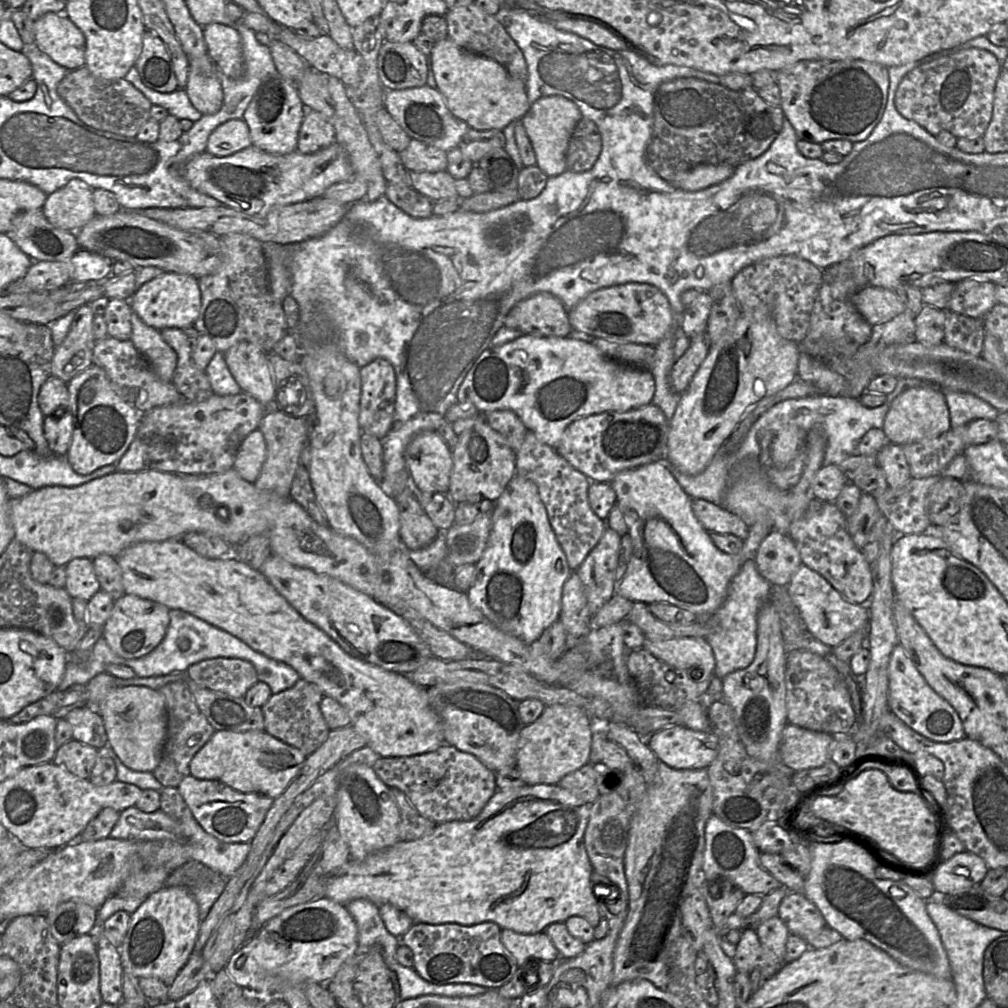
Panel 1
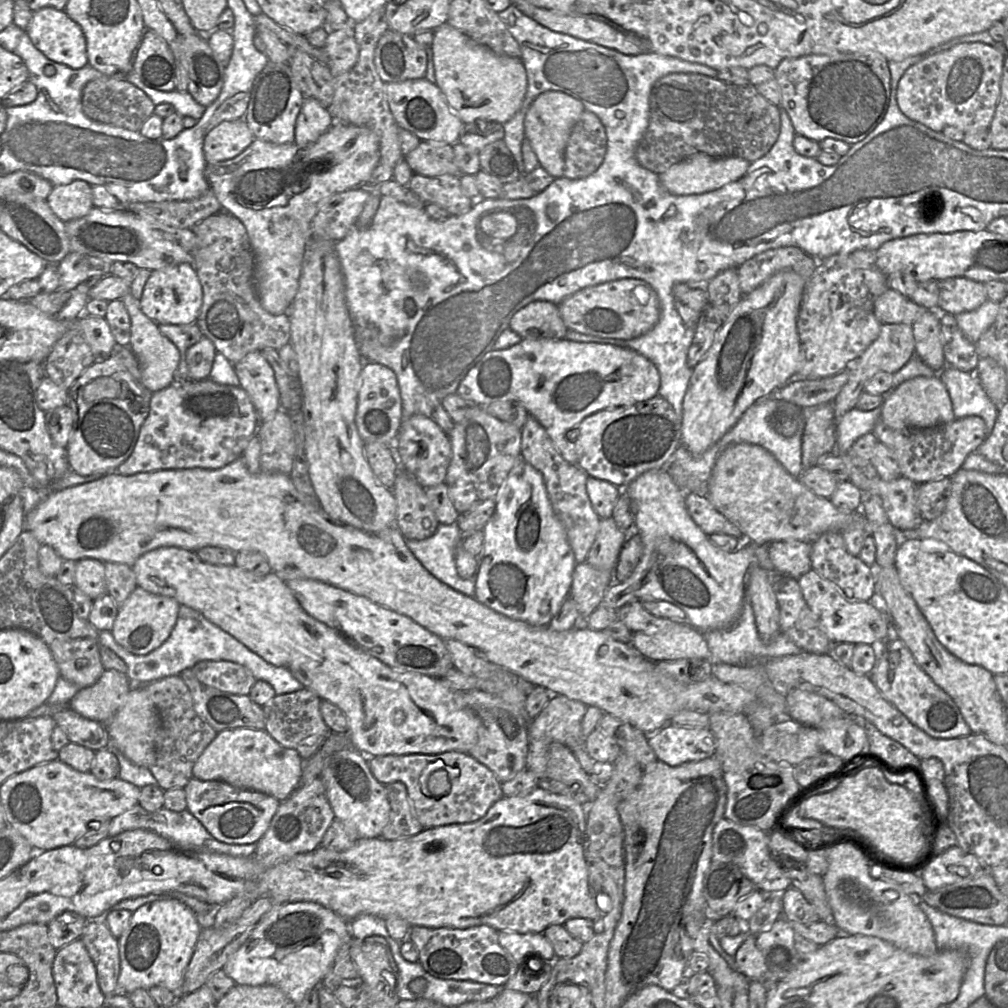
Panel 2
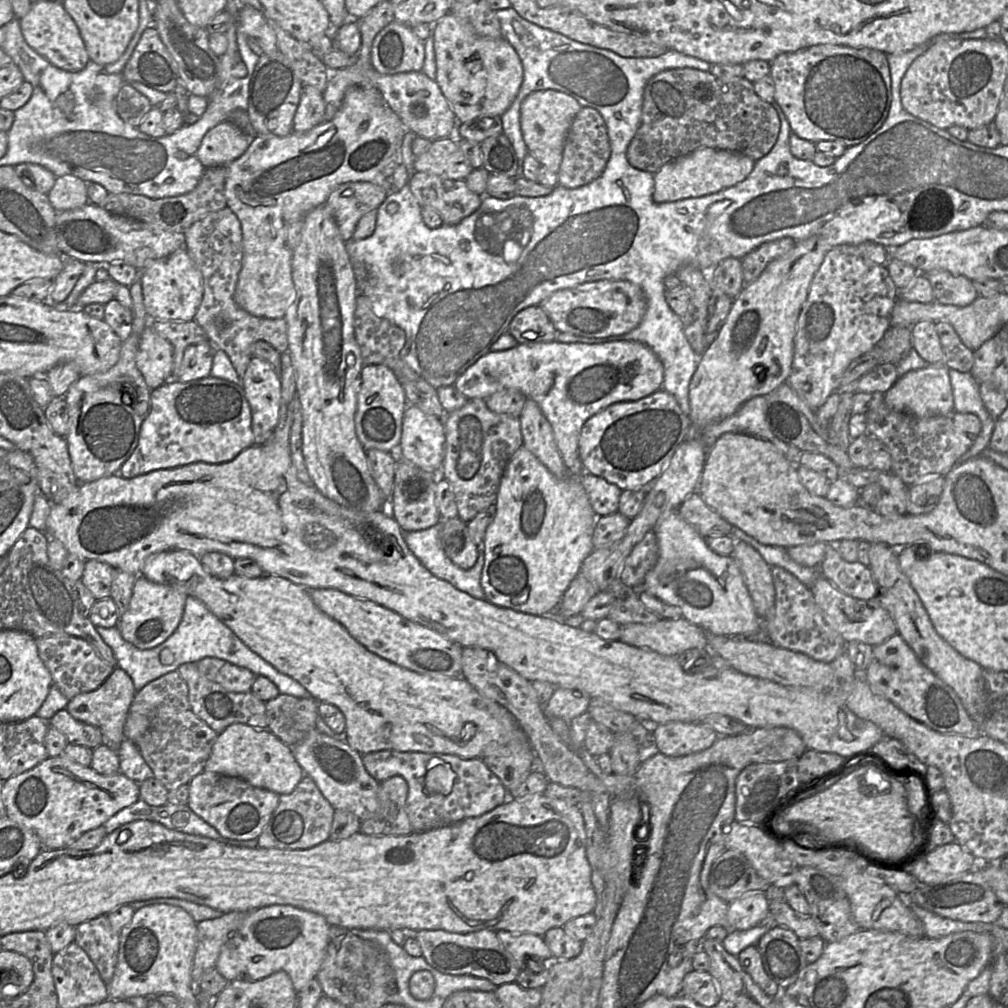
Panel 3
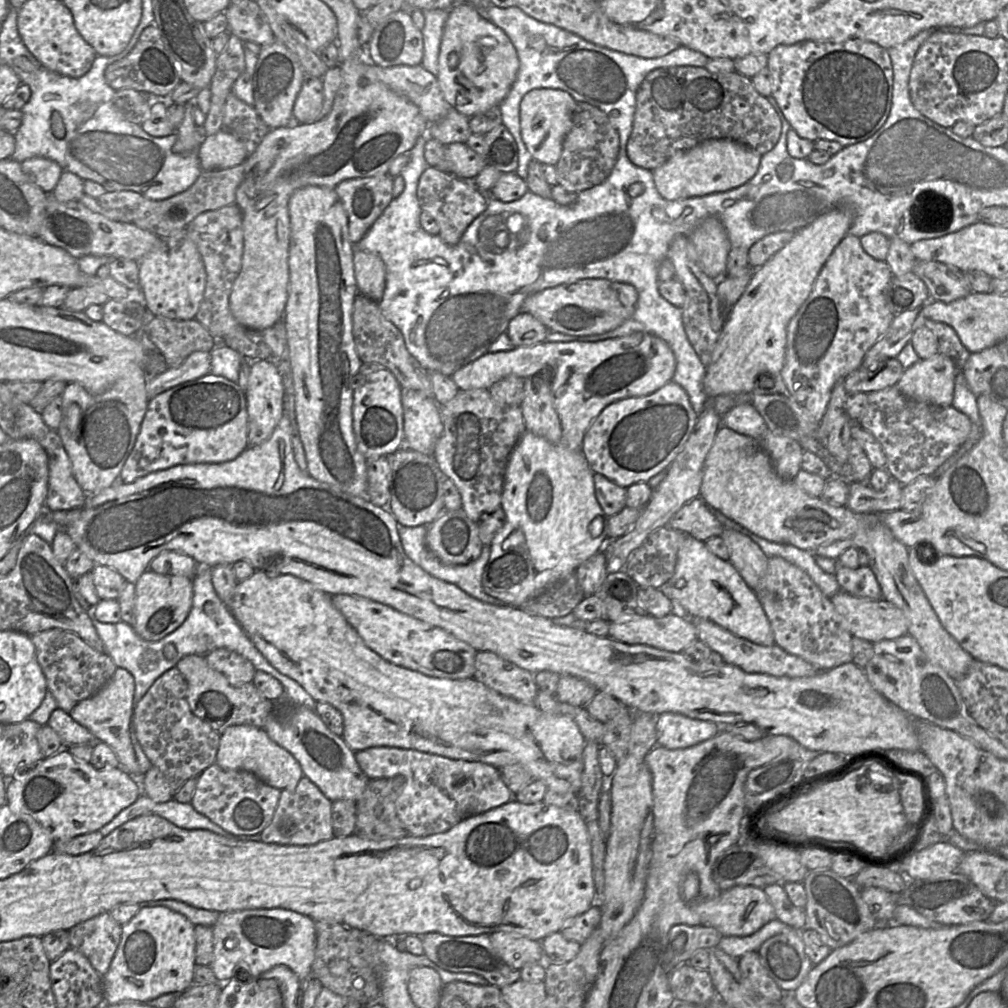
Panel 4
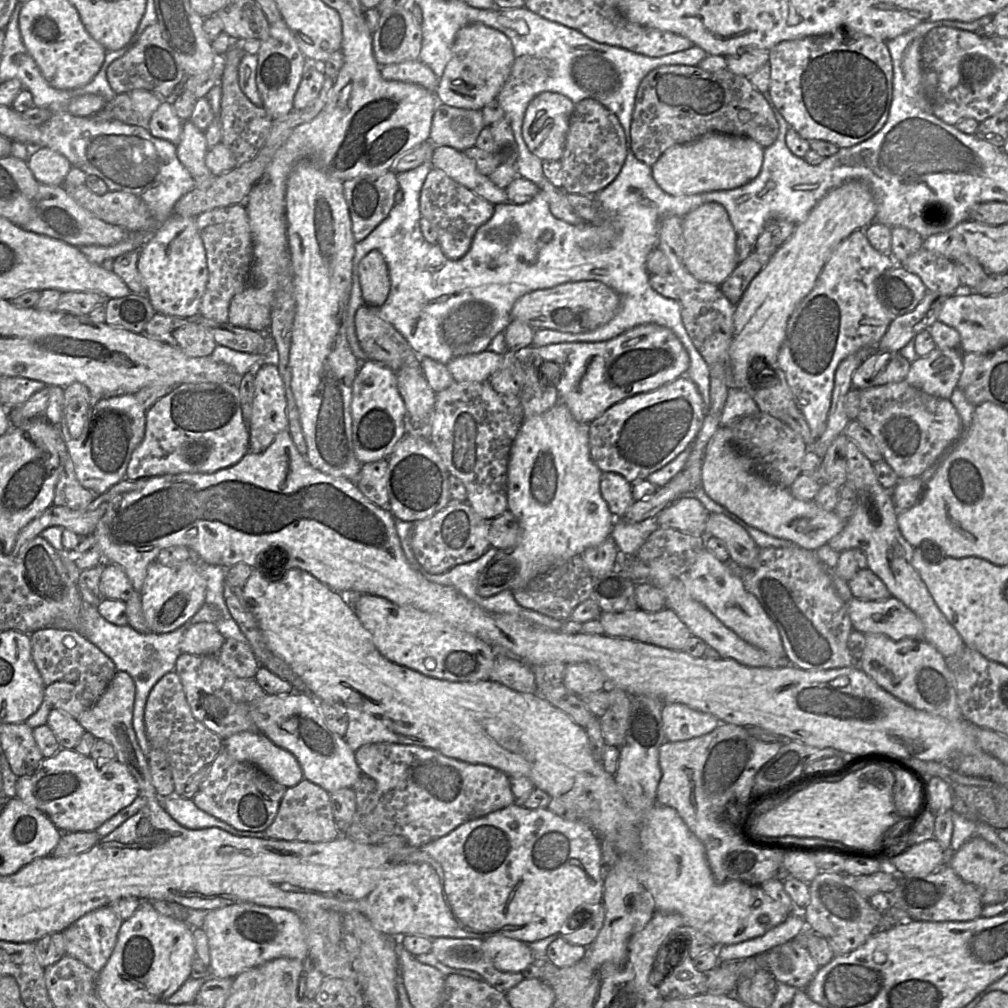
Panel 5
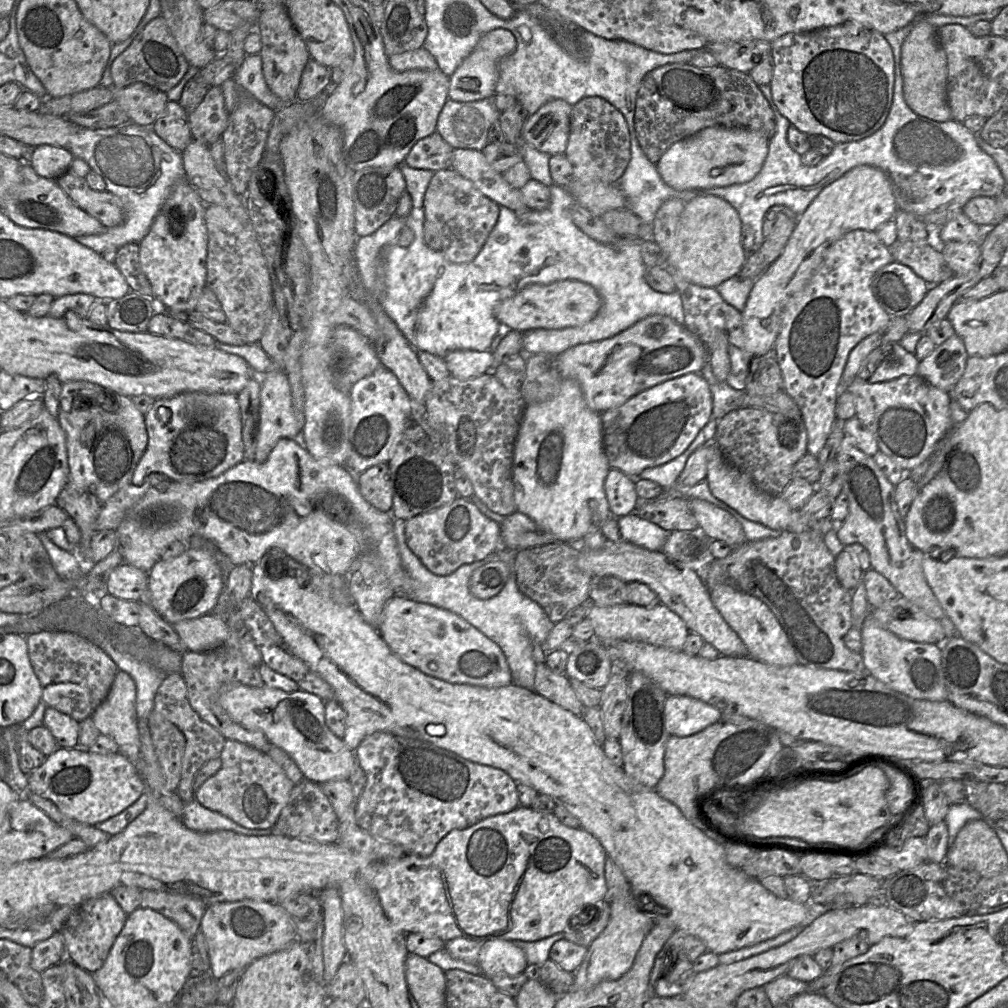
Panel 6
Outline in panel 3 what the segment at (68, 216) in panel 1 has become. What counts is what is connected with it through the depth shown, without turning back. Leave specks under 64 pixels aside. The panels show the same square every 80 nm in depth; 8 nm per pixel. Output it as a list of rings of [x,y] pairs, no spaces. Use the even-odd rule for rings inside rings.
[[[73,175],[58,177],[48,198],[56,211],[81,208],[89,203],[87,183]]]

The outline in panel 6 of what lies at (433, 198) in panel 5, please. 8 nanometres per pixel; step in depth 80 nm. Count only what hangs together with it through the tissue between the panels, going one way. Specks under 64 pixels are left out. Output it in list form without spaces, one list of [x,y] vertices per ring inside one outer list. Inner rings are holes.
[[[451,168],[433,173],[424,196],[425,220],[439,234],[444,256],[456,264],[468,263],[478,255],[497,223],[499,212],[496,202]]]

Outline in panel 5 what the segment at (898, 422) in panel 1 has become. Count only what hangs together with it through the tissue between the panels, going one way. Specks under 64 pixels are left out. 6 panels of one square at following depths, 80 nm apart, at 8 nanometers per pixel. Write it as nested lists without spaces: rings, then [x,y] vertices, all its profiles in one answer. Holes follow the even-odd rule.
[[[937,347],[927,356],[918,357],[911,363],[905,381],[929,395],[942,399],[950,399],[955,388],[958,387],[962,370],[963,354],[960,351],[954,349],[939,349]]]

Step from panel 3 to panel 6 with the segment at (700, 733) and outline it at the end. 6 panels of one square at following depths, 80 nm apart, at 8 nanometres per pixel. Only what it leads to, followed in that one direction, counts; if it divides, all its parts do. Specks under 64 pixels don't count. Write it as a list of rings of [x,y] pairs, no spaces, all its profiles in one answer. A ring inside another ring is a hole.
[[[667,695],[664,723],[670,736],[688,737],[721,719],[716,707],[689,696]]]

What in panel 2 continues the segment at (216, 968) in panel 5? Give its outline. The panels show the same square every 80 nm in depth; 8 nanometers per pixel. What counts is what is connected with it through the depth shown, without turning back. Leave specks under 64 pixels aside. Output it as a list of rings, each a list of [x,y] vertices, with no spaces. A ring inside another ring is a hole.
[[[311,901],[277,904],[259,921],[247,941],[233,953],[224,972],[240,985],[273,985],[280,988],[292,1005],[301,1002],[307,993],[318,987],[328,973],[339,949],[351,937],[349,921],[331,909]]]

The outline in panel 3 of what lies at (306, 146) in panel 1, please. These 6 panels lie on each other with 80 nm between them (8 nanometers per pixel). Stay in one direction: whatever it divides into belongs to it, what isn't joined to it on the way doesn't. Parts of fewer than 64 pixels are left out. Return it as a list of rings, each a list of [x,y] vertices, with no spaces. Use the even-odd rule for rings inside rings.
[[[303,85],[300,101],[293,118],[293,130],[306,132],[324,121],[323,91],[312,85]]]

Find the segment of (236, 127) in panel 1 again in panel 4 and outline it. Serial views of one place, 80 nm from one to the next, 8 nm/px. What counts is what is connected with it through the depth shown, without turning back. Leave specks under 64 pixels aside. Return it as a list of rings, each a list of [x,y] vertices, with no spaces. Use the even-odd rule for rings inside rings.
[[[221,129],[205,136],[197,152],[202,171],[234,167],[245,161],[245,145],[233,133]]]

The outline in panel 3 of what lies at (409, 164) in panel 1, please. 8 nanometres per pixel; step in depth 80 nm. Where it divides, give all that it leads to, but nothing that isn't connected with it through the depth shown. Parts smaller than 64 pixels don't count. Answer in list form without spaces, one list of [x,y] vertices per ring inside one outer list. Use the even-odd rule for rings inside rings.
[[[452,138],[432,141],[429,149],[415,158],[413,168],[415,172],[426,172],[452,180],[465,179],[474,170],[457,141]]]

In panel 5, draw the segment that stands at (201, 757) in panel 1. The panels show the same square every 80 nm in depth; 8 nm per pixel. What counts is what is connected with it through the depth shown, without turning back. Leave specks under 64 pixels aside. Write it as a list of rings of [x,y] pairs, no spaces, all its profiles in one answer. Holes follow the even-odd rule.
[[[257,730],[238,732],[223,739],[223,748],[234,759],[256,765],[285,787],[294,786],[304,778],[296,757]]]

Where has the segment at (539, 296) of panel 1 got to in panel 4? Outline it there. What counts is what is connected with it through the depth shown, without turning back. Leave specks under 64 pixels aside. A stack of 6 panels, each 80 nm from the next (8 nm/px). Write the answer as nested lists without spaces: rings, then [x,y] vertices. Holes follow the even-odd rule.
[[[520,311],[510,320],[506,332],[515,347],[523,347],[546,341],[549,329],[532,314]]]

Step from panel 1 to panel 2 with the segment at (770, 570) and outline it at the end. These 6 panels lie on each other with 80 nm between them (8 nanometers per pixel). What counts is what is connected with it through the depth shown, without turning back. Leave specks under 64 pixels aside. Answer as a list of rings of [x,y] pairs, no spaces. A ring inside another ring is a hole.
[[[796,540],[775,541],[767,545],[772,571],[798,579],[812,569],[811,543]]]

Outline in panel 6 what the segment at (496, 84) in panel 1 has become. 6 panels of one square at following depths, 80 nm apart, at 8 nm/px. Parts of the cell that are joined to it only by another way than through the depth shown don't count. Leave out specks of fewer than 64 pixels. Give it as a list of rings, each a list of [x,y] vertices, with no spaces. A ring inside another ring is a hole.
[[[494,29],[484,34],[475,49],[461,62],[450,76],[448,99],[457,102],[471,102],[495,95],[498,80],[498,63],[515,50],[514,35],[505,29]]]

